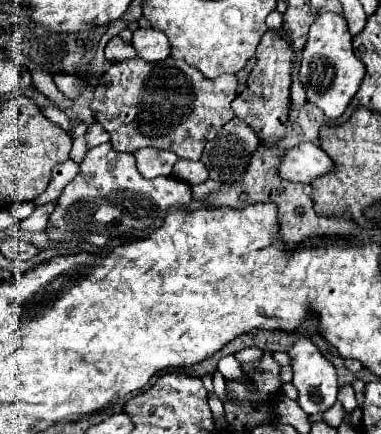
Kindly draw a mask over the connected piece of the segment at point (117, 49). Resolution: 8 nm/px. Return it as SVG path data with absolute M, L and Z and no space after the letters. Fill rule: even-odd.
M119 36L111 38L109 44L107 44L107 48L105 48L107 62L119 62L119 60L127 60L127 58L133 58L133 56L137 56L133 52L133 46L127 44L127 42L123 42Z

